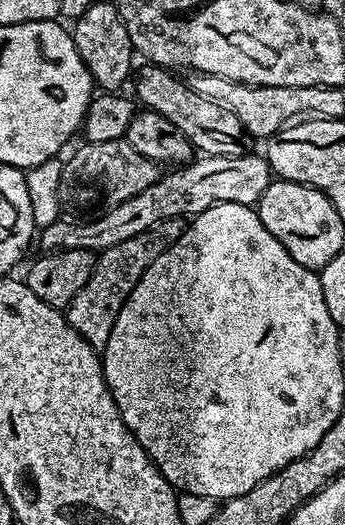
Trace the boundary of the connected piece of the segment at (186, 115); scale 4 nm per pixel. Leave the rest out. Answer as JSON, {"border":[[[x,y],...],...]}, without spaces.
{"border":[[[143,65],[140,71],[138,68],[137,74],[133,79],[136,91],[134,94],[137,96],[138,102],[148,111],[161,113],[161,117],[165,117],[165,121],[173,121],[173,125],[177,125],[177,129],[181,129],[181,133],[191,142],[191,146],[196,152],[202,153],[203,155],[244,154],[245,147],[243,147],[243,139],[245,140],[245,132],[241,121],[237,121],[235,114],[229,113],[229,109],[217,105],[217,101],[209,101],[209,97],[201,97],[201,93],[193,93],[190,85],[182,78],[178,79],[175,75],[178,74],[172,73],[166,67]]]}

